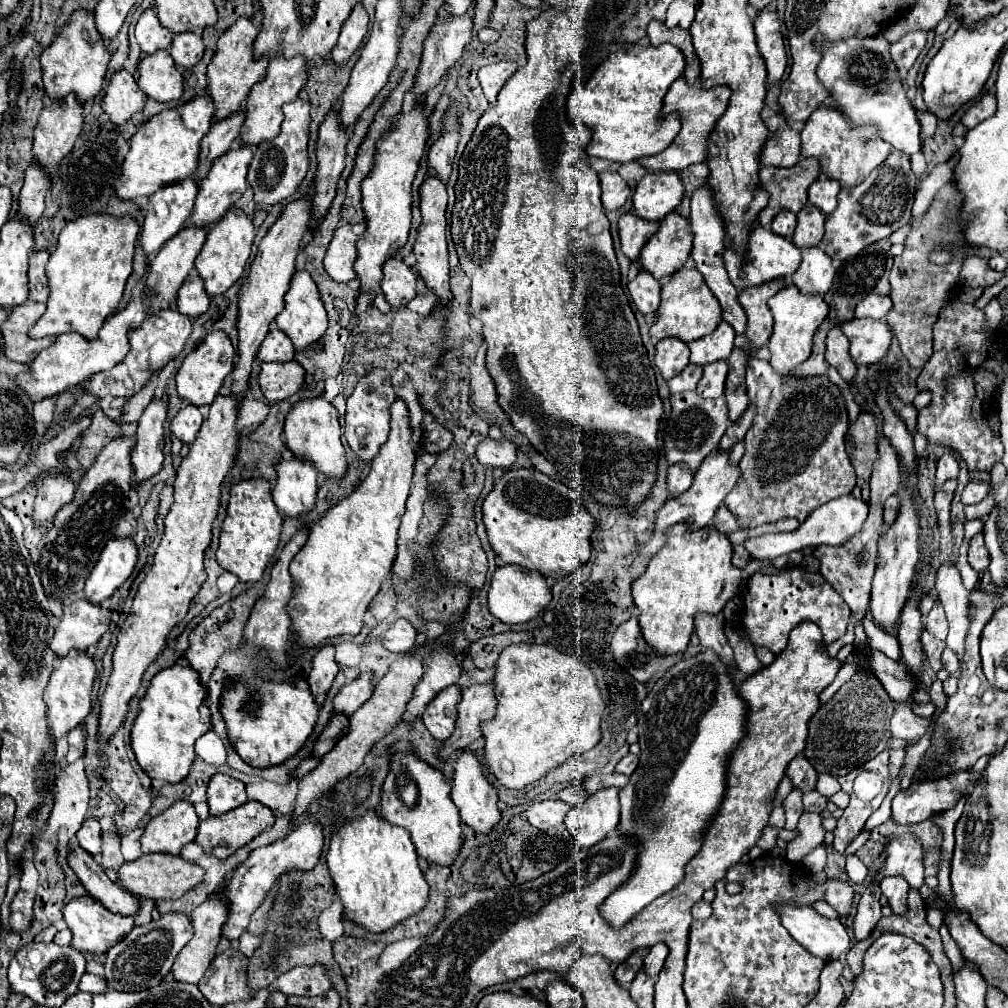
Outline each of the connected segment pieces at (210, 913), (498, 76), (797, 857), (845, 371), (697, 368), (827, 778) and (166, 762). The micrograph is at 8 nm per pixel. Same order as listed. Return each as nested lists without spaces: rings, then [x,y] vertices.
[[[221,889],[217,893],[213,893],[203,905],[199,905],[197,909],[191,911],[189,919],[191,919],[191,925],[193,925],[193,939],[181,949],[181,953],[177,955],[175,963],[173,963],[173,977],[181,983],[193,983],[197,985],[199,979],[205,975],[209,963],[215,959],[217,955],[217,945],[221,941],[221,927],[225,923],[225,903],[221,903],[221,899],[217,899],[217,895],[221,893]]]
[[[499,61],[487,67],[481,67],[479,71],[479,83],[483,87],[483,93],[487,97],[489,103],[495,103],[497,93],[501,91],[501,87],[505,85],[505,81],[517,71],[517,63],[515,61]]]
[[[809,811],[801,815],[797,829],[799,829],[799,837],[789,843],[789,855],[787,855],[787,859],[793,863],[801,861],[807,853],[817,849],[823,843],[823,835],[825,835],[821,827],[821,817]]]
[[[833,325],[825,339],[825,359],[831,367],[835,367],[839,371],[839,375],[847,383],[851,383],[851,379],[855,375],[855,363],[849,357],[849,341],[843,335],[839,325]]]
[[[689,363],[679,375],[675,375],[673,379],[669,379],[669,389],[671,393],[681,393],[681,391],[691,391],[697,389],[697,383],[703,375],[703,367],[701,365],[693,365]]]
[[[821,773],[821,775],[819,775],[819,779],[817,779],[817,791],[819,791],[821,795],[831,797],[831,795],[835,795],[839,789],[841,789],[841,785],[839,785],[839,781],[837,781],[835,777],[831,777],[831,775],[827,775],[827,773]]]
[[[173,665],[159,671],[147,695],[141,699],[139,717],[131,729],[131,747],[137,763],[151,779],[179,783],[189,775],[195,761],[195,741],[211,729],[211,715],[205,707],[205,687],[197,671],[183,665]]]

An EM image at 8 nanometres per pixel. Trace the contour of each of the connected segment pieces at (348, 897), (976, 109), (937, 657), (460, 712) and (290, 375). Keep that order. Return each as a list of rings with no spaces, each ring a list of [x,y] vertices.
[[[367,811],[353,821],[335,813],[329,819],[335,829],[327,853],[327,867],[349,921],[373,933],[381,933],[425,907],[429,887],[417,865],[409,831],[391,825],[375,811]]]
[[[985,93],[985,95],[981,95],[981,99],[979,99],[977,103],[973,103],[973,105],[965,111],[965,115],[961,117],[961,123],[963,123],[967,129],[971,129],[971,127],[975,127],[977,123],[981,123],[981,121],[985,121],[987,117],[991,117],[991,115],[995,113],[995,107],[997,107],[995,95],[993,95],[993,93]]]
[[[923,631],[921,641],[923,641],[925,653],[927,653],[927,661],[929,661],[929,665],[933,667],[933,671],[943,669],[943,665],[941,665],[941,653],[943,653],[943,649],[945,649],[945,643],[939,641],[939,639],[935,639],[935,637],[931,637],[927,631]]]
[[[473,683],[461,689],[461,701],[457,705],[457,721],[453,735],[445,741],[439,757],[447,759],[455,749],[465,749],[483,735],[481,721],[489,721],[495,715],[495,683]]]
[[[297,361],[263,363],[259,373],[259,385],[267,401],[279,403],[291,397],[303,385],[305,369]]]

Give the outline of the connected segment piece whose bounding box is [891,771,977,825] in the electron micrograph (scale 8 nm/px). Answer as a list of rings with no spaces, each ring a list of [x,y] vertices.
[[[957,771],[951,777],[913,781],[907,789],[893,797],[891,817],[899,825],[921,823],[937,813],[951,809],[961,793],[967,793],[969,783],[975,779],[977,775],[971,775],[969,771]]]

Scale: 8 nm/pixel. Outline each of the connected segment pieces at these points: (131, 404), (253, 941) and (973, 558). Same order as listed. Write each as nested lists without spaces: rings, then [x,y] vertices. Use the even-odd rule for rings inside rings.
[[[153,373],[153,377],[149,379],[149,385],[145,385],[145,387],[141,389],[141,393],[129,397],[127,405],[123,407],[123,411],[125,411],[123,423],[137,423],[137,421],[139,421],[143,409],[145,409],[145,407],[149,405],[149,401],[153,399],[155,387],[157,387],[157,373]]]
[[[243,933],[237,947],[239,947],[239,951],[241,951],[245,957],[251,957],[253,951],[257,949],[257,945],[259,945],[259,937],[255,937],[255,935],[251,935],[251,933]]]
[[[977,533],[973,539],[971,539],[971,547],[969,547],[969,565],[981,573],[987,569],[989,565],[989,553],[985,549],[985,543],[983,543],[983,535]]]

